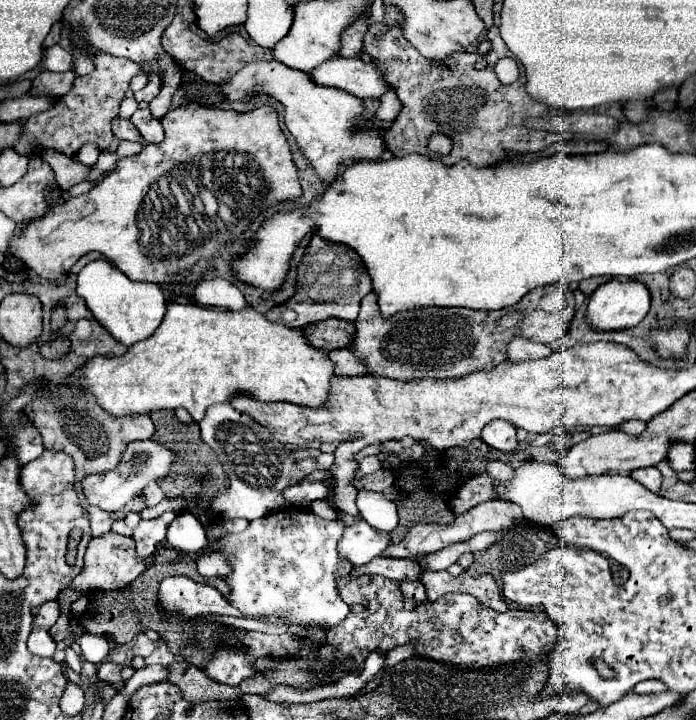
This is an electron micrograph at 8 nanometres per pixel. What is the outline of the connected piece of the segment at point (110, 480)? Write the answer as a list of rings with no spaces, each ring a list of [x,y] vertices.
[[[135,440],[135,442],[129,442],[127,450],[123,452],[121,462],[113,470],[101,472],[101,474],[87,474],[81,480],[83,496],[87,498],[87,502],[91,506],[97,506],[97,508],[101,508],[105,512],[119,512],[149,482],[163,480],[169,474],[173,462],[175,462],[175,452],[171,452],[163,444],[157,444],[155,440]]]

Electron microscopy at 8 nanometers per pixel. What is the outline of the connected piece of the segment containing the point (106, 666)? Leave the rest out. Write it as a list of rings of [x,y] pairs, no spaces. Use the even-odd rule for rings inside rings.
[[[103,662],[99,666],[99,676],[103,676],[105,680],[111,680],[111,682],[121,682],[121,666],[117,666],[113,662]]]

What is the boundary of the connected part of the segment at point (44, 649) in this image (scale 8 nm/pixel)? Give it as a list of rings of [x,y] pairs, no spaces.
[[[33,628],[31,634],[29,634],[29,640],[27,640],[27,648],[31,654],[37,654],[37,656],[51,656],[55,654],[55,640],[51,638],[49,630],[45,628]]]

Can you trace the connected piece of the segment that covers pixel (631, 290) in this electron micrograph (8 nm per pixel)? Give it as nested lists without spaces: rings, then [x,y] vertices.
[[[611,280],[607,284],[601,284],[591,296],[585,312],[585,322],[591,330],[595,332],[611,332],[611,330],[623,330],[623,328],[633,328],[637,326],[645,314],[649,312],[651,304],[651,294],[643,282],[617,282]]]

